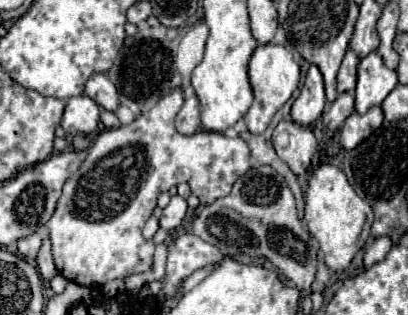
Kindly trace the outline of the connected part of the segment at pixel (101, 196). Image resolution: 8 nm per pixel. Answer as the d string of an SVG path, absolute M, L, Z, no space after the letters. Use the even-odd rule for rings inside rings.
M184 88L172 90L162 96L154 108L142 112L132 124L120 126L118 130L102 132L92 144L82 166L66 180L58 206L48 220L46 228L50 232L54 264L58 272L76 284L88 288L100 288L110 280L126 278L130 274L146 272L152 266L154 242L142 236L142 228L156 208L158 194L168 192L172 186L186 182L190 184L194 196L200 198L202 204L210 204L226 194L230 194L232 184L250 168L250 150L242 138L226 138L220 132L196 132L191 136L182 136L174 128L174 116L184 104ZM118 150L134 150L134 162L108 162L108 158Z

